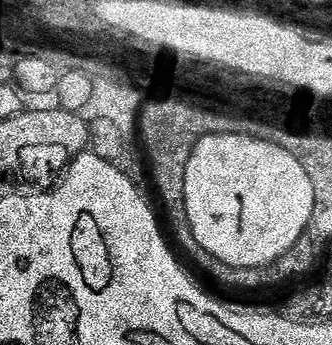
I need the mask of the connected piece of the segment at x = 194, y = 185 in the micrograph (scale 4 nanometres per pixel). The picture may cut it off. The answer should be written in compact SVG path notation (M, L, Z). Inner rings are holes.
M236 132L205 136L192 150L184 174L184 202L196 242L200 242L212 258L220 258L220 262L233 268L265 269L281 256L293 252L305 237L314 209L312 182L289 147Z

